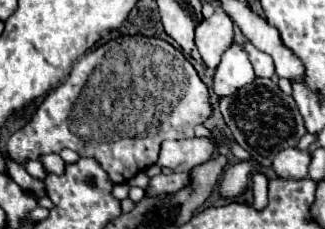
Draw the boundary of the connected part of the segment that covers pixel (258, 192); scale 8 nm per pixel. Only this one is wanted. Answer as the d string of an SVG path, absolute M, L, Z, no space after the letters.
M256 170L251 175L251 189L253 193L253 206L256 210L262 210L268 204L268 180L260 171Z

